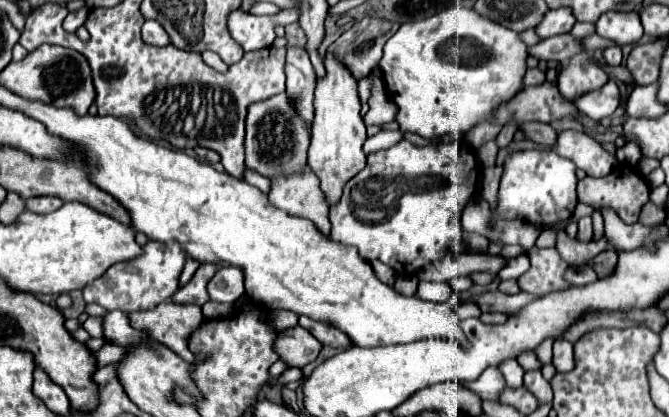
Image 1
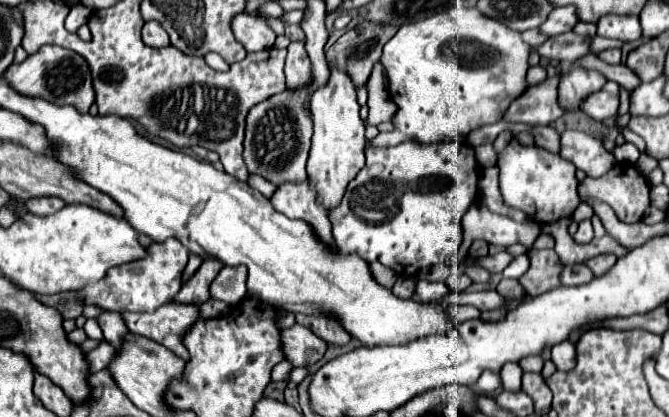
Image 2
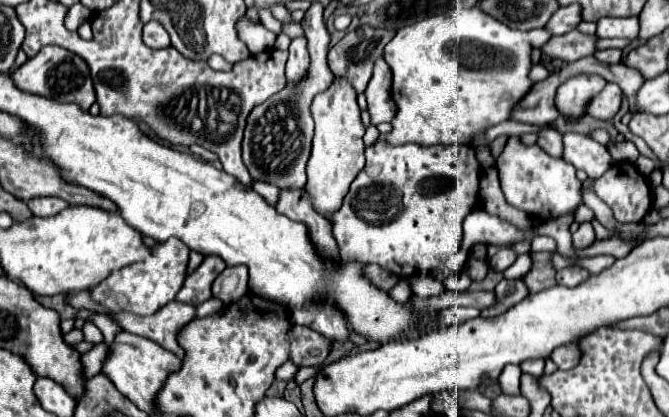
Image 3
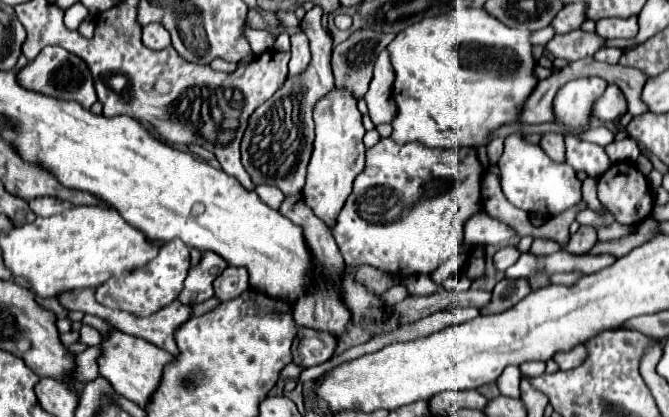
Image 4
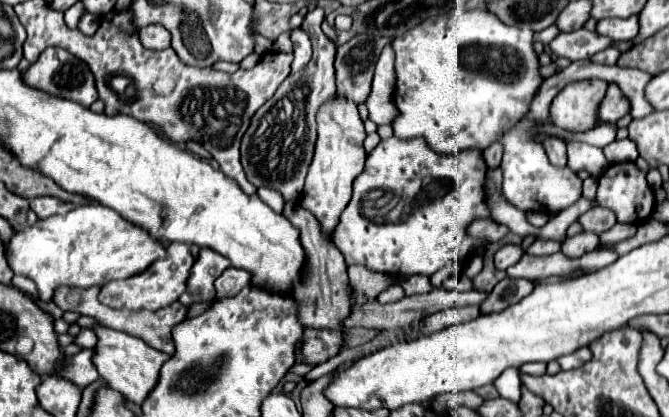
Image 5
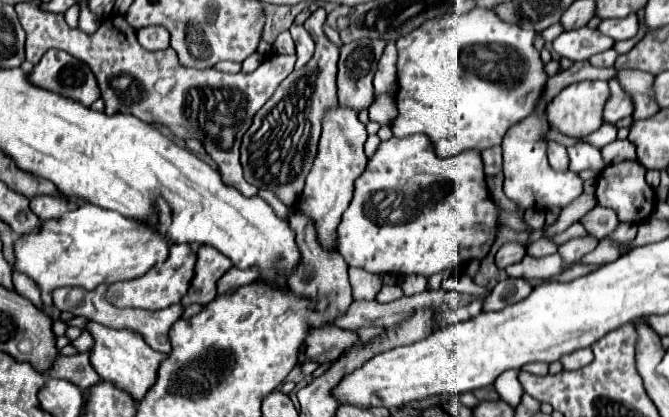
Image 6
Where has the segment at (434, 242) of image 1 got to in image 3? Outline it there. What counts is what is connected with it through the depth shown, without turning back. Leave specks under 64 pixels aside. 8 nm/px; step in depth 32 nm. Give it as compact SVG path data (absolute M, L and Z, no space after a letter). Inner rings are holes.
M376 142L366 148L366 166L354 178L342 208L332 216L332 232L342 260L378 264L398 278L410 278L416 272L432 272L444 264L448 256L460 252L462 222L478 206L480 172L482 168L472 146L468 148L466 158L460 156L458 146L392 146L388 142Z

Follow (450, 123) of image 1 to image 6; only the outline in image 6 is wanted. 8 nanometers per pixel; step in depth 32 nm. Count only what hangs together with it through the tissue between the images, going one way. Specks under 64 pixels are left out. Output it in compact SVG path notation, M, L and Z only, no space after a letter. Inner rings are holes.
M484 8L428 20L408 36L402 36L396 42L400 90L396 94L398 116L392 122L394 136L404 138L426 134L432 140L436 154L444 158L456 156L464 150L482 152L500 146L510 126L532 116L532 108L536 108L536 100L540 100L540 92L544 92L544 80L548 80L540 52L534 48L534 36L536 32L516 28L516 24L504 24L496 12ZM488 78L510 78L510 88Z

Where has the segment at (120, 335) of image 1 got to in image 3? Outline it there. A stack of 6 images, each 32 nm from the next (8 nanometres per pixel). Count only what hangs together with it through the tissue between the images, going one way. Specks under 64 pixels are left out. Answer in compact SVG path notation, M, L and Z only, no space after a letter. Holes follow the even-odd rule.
M92 314L88 316L86 320L90 320L92 324L96 324L100 328L100 332L104 334L104 340L106 342L112 342L114 336L120 332L120 326L110 318L110 316L104 316L104 314Z

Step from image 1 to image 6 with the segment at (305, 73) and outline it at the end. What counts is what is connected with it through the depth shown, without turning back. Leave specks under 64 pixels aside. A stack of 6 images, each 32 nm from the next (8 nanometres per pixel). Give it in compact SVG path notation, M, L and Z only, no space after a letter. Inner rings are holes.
M292 24L290 34L292 34L294 42L296 42L296 56L298 56L296 68L302 68L314 54L314 40L312 40L310 32L302 24Z

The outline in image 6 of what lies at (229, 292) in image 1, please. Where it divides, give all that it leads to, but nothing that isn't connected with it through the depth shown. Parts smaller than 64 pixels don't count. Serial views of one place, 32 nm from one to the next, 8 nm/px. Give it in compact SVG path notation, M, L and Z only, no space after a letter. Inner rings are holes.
M232 268L218 280L218 292L230 292L230 290L236 290L236 288L240 288L244 284L252 284L252 282L256 282L256 272L252 272L252 268L246 268L246 270Z

